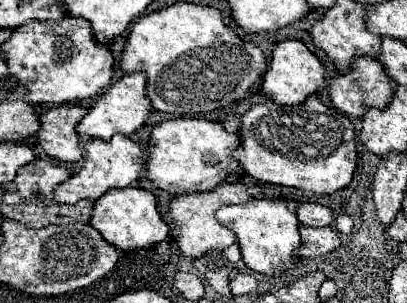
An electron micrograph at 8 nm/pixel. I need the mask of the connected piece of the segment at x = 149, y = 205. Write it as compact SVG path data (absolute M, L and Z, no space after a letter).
M120 188L108 190L94 204L94 214L90 224L102 232L104 240L116 248L144 248L162 242L170 234L170 226L164 222L158 210L158 198L144 188Z

